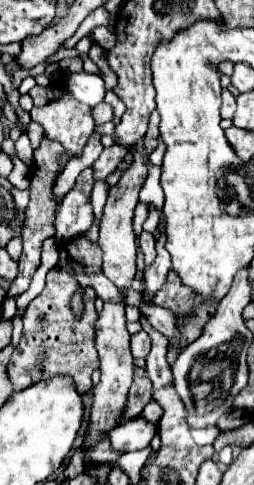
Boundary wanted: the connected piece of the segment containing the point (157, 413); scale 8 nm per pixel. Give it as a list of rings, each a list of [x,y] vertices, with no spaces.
[[[151,401],[145,409],[143,409],[143,413],[141,413],[145,419],[149,419],[149,421],[159,421],[161,419],[161,415],[163,415],[163,409],[159,407],[159,403],[157,401]]]

